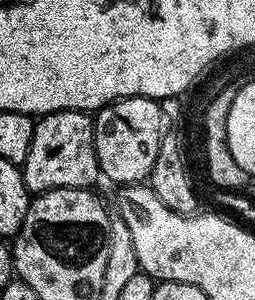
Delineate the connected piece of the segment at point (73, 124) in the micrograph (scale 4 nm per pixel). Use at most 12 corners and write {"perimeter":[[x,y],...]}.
{"perimeter":[[90,113],[35,123],[21,167],[32,195],[100,181]]}

